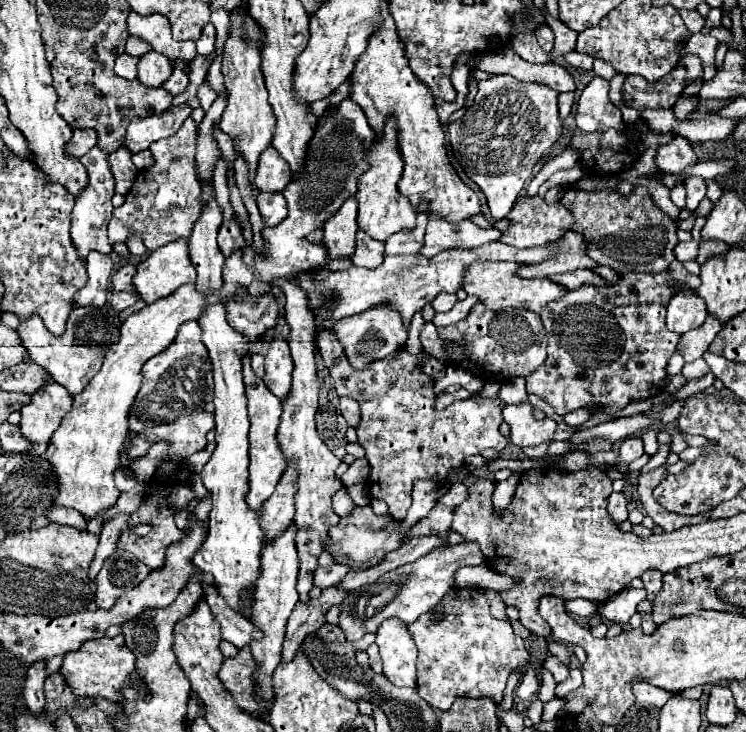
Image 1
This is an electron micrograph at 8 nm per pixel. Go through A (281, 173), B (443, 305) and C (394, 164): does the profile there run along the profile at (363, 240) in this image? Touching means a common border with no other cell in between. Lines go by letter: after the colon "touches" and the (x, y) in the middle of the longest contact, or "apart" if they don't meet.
A: apart
B: apart
C: touches (370, 236)

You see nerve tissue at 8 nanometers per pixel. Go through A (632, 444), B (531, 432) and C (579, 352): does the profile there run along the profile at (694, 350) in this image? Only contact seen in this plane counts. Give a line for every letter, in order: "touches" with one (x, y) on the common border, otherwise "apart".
A: apart
B: apart
C: touches (677, 343)

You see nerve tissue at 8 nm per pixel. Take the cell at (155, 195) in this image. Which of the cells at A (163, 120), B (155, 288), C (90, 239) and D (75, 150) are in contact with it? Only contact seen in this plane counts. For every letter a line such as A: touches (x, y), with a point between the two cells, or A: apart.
A: touches (170, 136)
B: touches (167, 243)
C: touches (107, 227)
D: apart

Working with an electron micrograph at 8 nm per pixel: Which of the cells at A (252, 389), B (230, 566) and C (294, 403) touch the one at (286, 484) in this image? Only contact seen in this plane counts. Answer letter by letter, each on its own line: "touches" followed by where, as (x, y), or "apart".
A: touches (273, 491)
B: touches (261, 529)
C: touches (295, 493)

